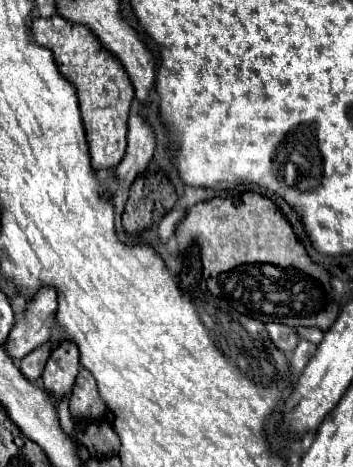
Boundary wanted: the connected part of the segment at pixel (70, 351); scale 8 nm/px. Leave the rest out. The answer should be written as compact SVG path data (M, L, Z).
M63 339L57 343L57 347L51 351L51 357L47 359L43 383L49 391L53 391L55 397L57 395L65 397L71 393L77 371L79 371L79 351L75 343Z

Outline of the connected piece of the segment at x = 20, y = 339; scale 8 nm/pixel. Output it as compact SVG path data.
M45 287L43 291L39 291L39 295L33 295L31 299L27 299L25 311L17 319L17 323L13 325L9 339L5 343L11 359L23 359L27 353L31 353L39 345L43 345L51 337L51 329L55 327L55 311L57 311L57 291L55 291L55 287Z

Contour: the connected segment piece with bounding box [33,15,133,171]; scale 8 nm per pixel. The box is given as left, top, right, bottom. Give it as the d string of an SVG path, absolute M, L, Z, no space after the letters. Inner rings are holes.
M53 15L49 19L33 19L33 35L39 45L53 51L59 71L77 87L83 125L89 141L91 165L97 171L105 167L115 167L125 155L127 117L133 99L133 85L123 65L99 43L91 29L71 23L61 15Z

